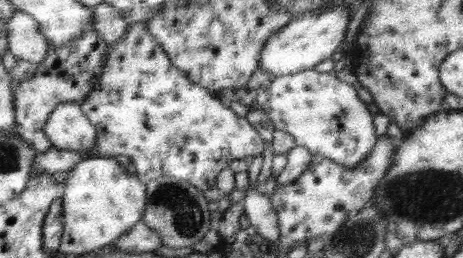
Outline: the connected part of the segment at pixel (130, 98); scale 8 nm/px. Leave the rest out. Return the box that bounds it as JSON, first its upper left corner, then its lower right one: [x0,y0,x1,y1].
[30,22,265,202]

